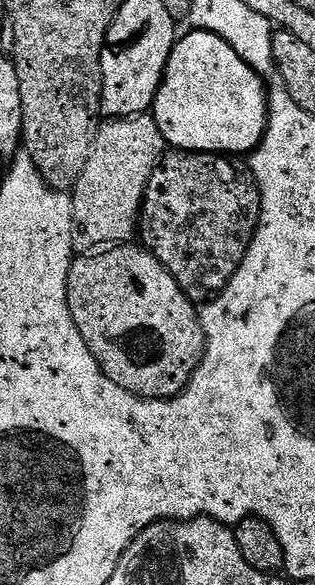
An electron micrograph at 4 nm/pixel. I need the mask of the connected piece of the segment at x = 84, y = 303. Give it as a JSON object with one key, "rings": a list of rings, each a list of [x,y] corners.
{"rings":[[[117,244],[112,248],[102,249],[100,252],[89,252],[84,256],[74,257],[67,276],[67,304],[75,320],[75,328],[79,328],[79,336],[83,336],[83,344],[91,348],[91,356],[95,356],[101,371],[115,384],[119,384],[119,388],[131,392],[136,398],[174,398],[176,394],[181,394],[197,370],[201,357],[205,355],[205,333],[201,327],[201,315],[194,299],[183,293],[179,284],[171,276],[171,272],[167,272],[167,268],[159,264],[157,257],[140,245]]]}

